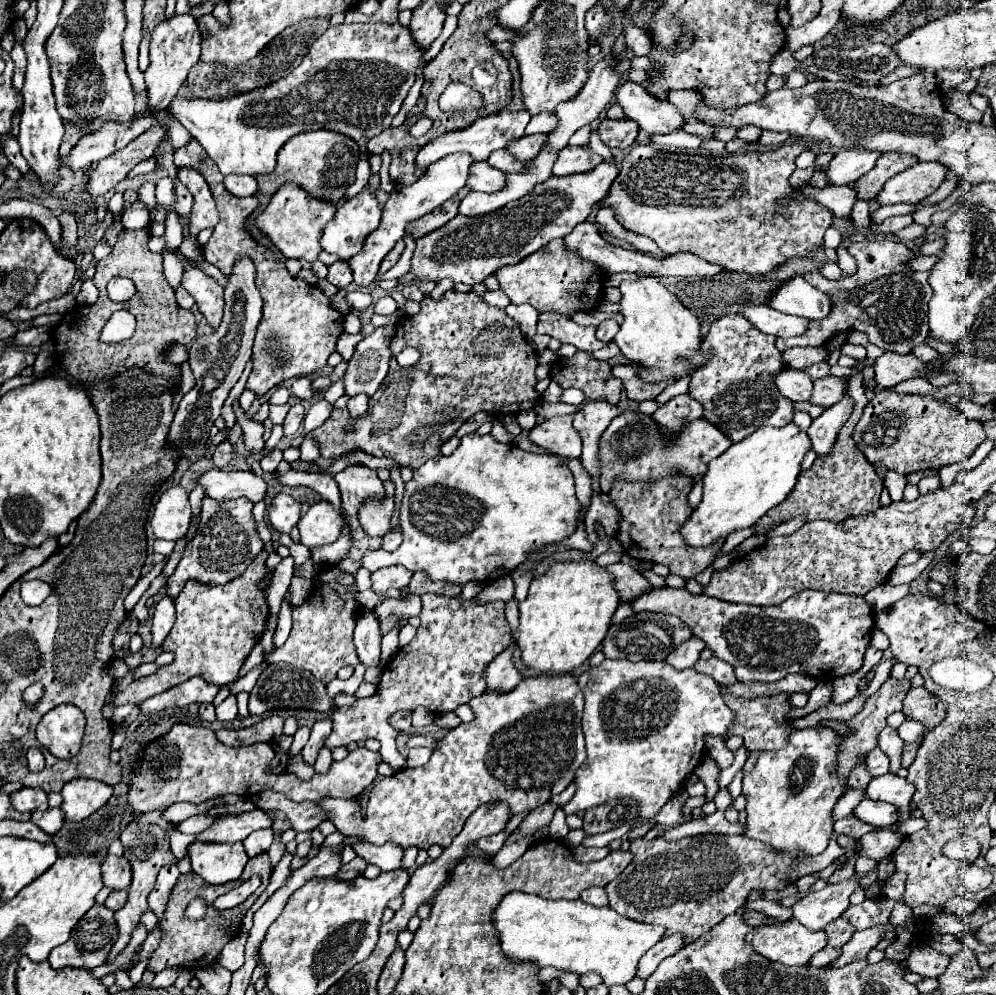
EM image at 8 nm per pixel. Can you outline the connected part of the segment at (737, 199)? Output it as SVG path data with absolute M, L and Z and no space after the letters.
M652 144L648 146L634 146L630 150L630 154L624 158L622 162L622 170L618 174L618 178L612 182L612 188L608 190L608 196L604 200L600 200L600 204L604 208L612 208L618 222L626 228L632 230L636 234L648 236L652 238L658 248L664 254L678 254L678 252L692 252L704 260L708 260L710 264L716 264L720 268L726 270L734 270L734 272L746 272L746 274L764 274L770 272L772 268L780 266L782 262L786 262L788 258L796 258L796 256L806 256L808 252L812 252L816 246L822 244L824 232L828 226L832 226L832 212L828 208L824 208L822 204L814 202L814 200L804 200L804 202L790 202L788 206L780 206L778 200L784 196L790 196L794 192L794 188L788 184L790 174L794 172L794 160L796 156L806 150L806 146L802 144L784 144L776 150L768 150L768 152L746 152L746 154L736 154L736 156L706 156L706 154L698 154L698 152L690 152L690 150L666 150L666 148L656 148Z

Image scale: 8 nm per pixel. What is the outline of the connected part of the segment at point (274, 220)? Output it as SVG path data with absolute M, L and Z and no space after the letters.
M284 184L272 196L270 204L256 216L256 228L286 256L312 264L320 254L320 236L324 226L334 218L334 204L320 202L300 190L296 184Z

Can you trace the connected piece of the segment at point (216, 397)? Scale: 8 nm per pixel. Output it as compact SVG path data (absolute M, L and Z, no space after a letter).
M242 258L236 262L232 274L228 276L228 284L224 288L224 318L220 328L210 334L196 338L192 342L188 354L190 354L190 368L196 376L196 386L184 394L170 432L168 432L168 448L176 454L180 454L180 460L188 460L190 464L200 462L206 456L210 428L214 426L214 420L220 416L222 404L228 398L230 388L238 382L246 362L252 356L252 340L256 334L256 326L262 316L262 298L258 288L254 286L254 264L248 258Z

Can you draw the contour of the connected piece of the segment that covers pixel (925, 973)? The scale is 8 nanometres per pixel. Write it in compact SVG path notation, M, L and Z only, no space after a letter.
M916 946L906 960L906 968L920 974L922 978L938 978L946 970L948 962L950 956L940 954L930 946Z

